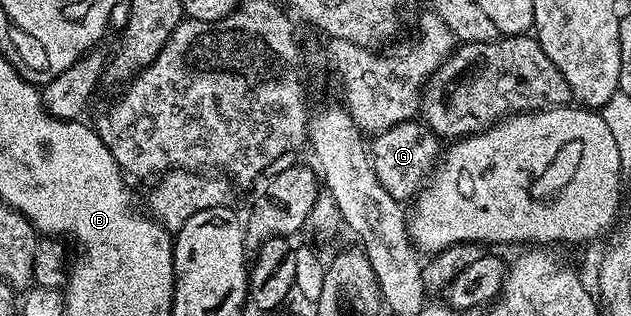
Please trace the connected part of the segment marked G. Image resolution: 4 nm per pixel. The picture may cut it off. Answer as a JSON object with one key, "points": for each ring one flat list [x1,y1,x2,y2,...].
{"points":[[421,121,401,123,387,131,379,131,373,136,374,144,369,144,371,165,392,197,401,201,410,201,422,190,430,178,439,158,440,140,432,128]]}

